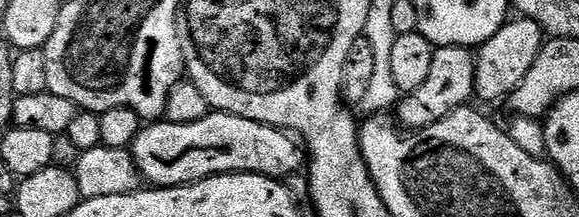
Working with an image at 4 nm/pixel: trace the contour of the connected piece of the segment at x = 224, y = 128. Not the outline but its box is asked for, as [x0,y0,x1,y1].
[130,112,306,188]

